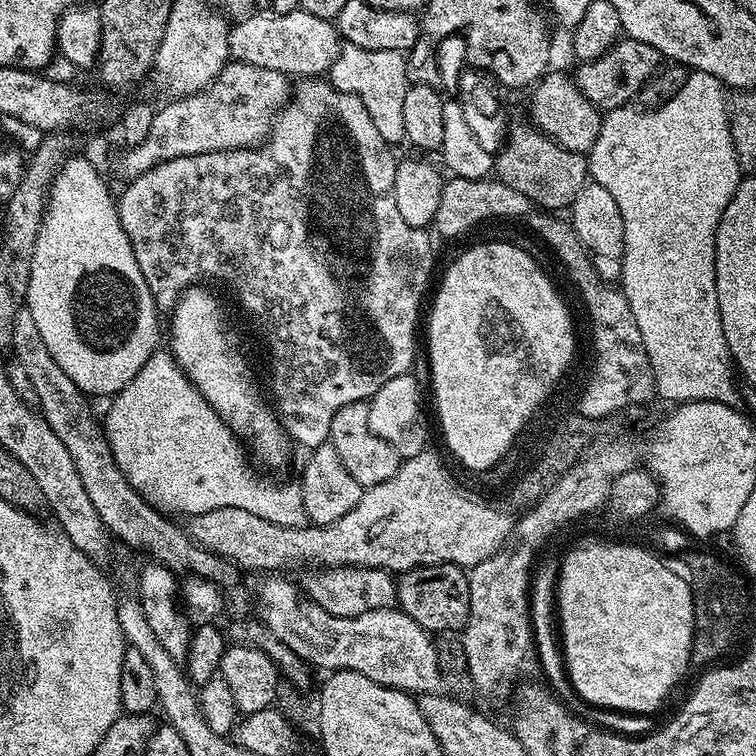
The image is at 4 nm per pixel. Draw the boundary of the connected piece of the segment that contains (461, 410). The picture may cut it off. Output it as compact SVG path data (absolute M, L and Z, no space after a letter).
M492 240L489 244L476 244L465 247L461 256L457 256L452 264L439 277L440 289L432 300L432 313L428 316L428 348L426 359L430 365L430 381L432 392L436 395L436 416L440 419L440 432L444 435L443 443L447 448L455 448L458 455L468 465L487 465L490 458L498 456L498 450L503 450L507 439L512 438L514 426L522 423L522 418L528 416L528 411L536 408L536 403L543 400L546 386L554 383L555 376L568 374L572 362L572 320L568 317L568 308L560 301L552 280L536 265L536 260L524 248L516 244L503 244L500 240Z

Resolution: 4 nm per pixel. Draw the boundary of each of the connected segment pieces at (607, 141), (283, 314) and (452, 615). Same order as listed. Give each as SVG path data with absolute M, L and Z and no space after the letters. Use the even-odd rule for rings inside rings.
M705 72L689 73L686 84L678 94L662 107L653 110L641 109L634 106L616 108L607 112L600 121L598 138L594 142L592 151L587 153L589 177L598 185L606 186L610 190L614 202L618 202L618 210L622 214L624 223L624 251L620 264L620 276L624 279L622 291L626 302L630 302L630 311L634 314L634 322L638 322L638 330L642 334L642 342L646 346L646 354L650 358L652 372L656 376L655 395L667 402L687 402L689 400L709 400L722 402L733 406L739 405L742 400L741 393L736 392L736 384L732 381L734 376L734 361L728 354L726 334L722 330L722 318L718 310L718 290L716 289L716 231L718 222L730 202L734 198L736 187L742 179L742 165L740 157L733 144L730 108L727 95L724 96L724 86L720 80Z
M304 78L297 84L300 85L297 88L295 85L294 95L272 121L270 135L263 144L255 148L235 148L163 161L124 184L124 193L121 196L119 193L116 209L122 230L126 230L126 238L130 238L134 258L138 258L138 270L142 270L146 286L150 286L157 309L171 310L176 307L180 293L201 282L217 280L236 295L237 302L246 311L252 312L254 319L260 320L264 340L272 347L271 403L289 441L297 445L305 444L305 449L311 450L327 441L330 422L334 422L334 414L342 410L342 406L359 400L371 400L377 390L390 382L390 378L405 375L413 367L412 359L418 351L416 319L420 316L420 299L428 288L428 279L434 276L434 252L432 256L433 237L428 237L425 229L410 226L410 222L405 222L398 211L398 202L394 202L394 174L398 156L392 153L395 152L393 145L378 134L359 95L344 93L324 78Z
M431 564L401 572L396 580L396 604L430 634L460 634L470 614L468 575L457 564Z

